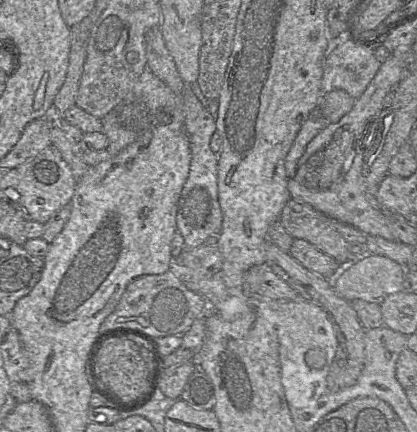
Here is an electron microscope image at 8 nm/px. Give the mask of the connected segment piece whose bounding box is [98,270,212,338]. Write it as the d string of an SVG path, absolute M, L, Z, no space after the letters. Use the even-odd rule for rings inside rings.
M168 270L158 275L142 275L132 280L126 287L114 311L101 323L98 331L117 326L138 328L157 338L182 336L193 323L212 312L207 300L189 290L178 276Z

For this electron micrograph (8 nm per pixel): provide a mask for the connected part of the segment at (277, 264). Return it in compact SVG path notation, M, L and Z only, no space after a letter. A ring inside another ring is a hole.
M267 240L265 244L265 264L293 288L300 299L319 305L331 318L336 331L338 348L327 375L326 383L329 391L338 392L356 384L365 363L365 328L360 323L351 302L341 298L335 292L331 280L308 270L289 252L281 250L270 240Z

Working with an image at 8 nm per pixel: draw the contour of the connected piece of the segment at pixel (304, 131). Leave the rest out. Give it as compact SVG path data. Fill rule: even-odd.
M321 104L317 114L312 115L301 126L285 160L286 173L289 178L296 174L298 161L302 157L308 143L330 122L320 113Z

